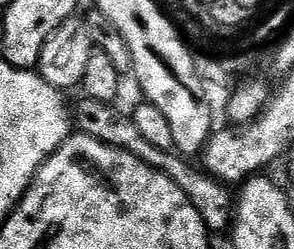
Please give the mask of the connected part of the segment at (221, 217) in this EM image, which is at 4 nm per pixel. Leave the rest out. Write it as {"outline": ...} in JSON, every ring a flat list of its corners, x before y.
{"outline":[[87,98,81,101,81,104,74,108,74,124,83,135,88,137,89,141,106,144,112,150,134,154,143,164,151,166,155,172,163,172,180,187,182,194,186,194,186,198,190,198,190,202,194,202,194,210,202,214,202,222,206,222,209,233,229,231,230,213,234,208,233,193,228,193,231,192,229,185,205,174,197,165,196,169,192,162,175,151,158,150,158,146,153,146,148,139,142,138,142,133,138,130,138,126,134,126,131,115,127,111,119,112,116,104]]}

